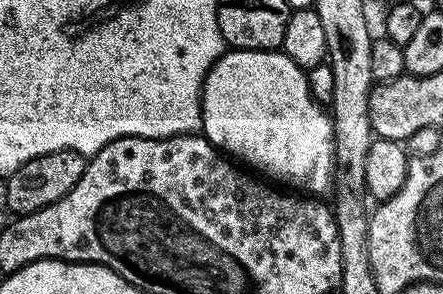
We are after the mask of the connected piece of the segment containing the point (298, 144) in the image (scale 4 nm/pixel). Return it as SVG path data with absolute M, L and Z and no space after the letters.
M232 49L216 60L202 83L200 129L219 151L241 161L255 172L263 171L258 173L275 184L285 185L290 189L305 189L314 197L325 196L325 191L327 194L333 188L334 125L331 116L312 97L306 72L279 50Z

